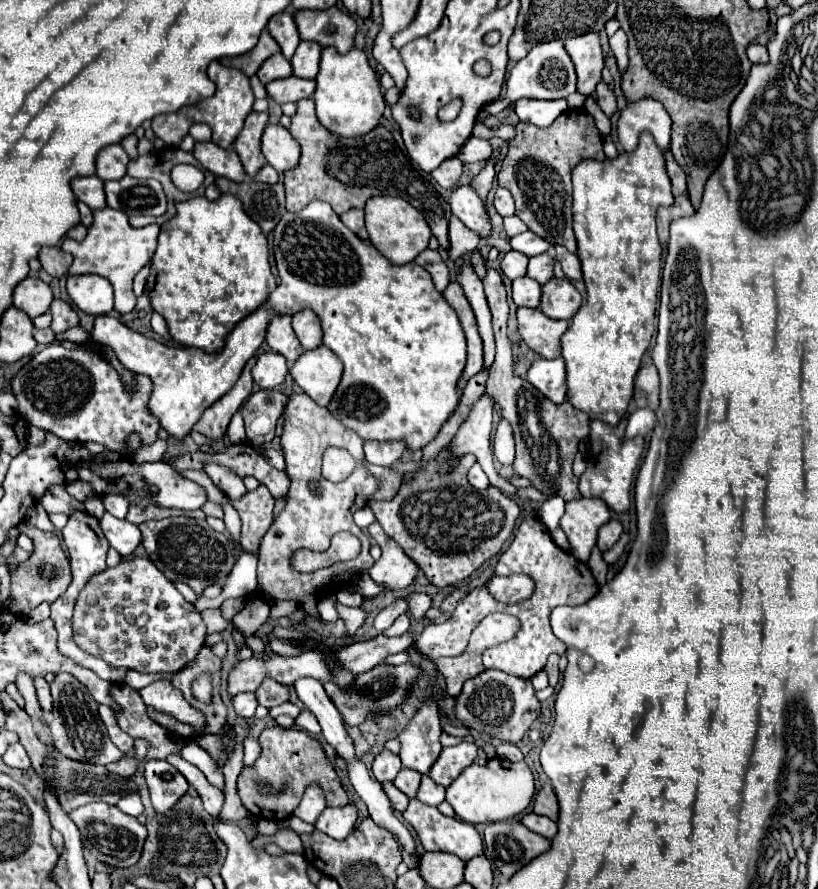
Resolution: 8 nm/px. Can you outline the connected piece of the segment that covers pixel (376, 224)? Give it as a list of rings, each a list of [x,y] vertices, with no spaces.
[[[379,196],[369,200],[365,206],[365,224],[371,244],[391,262],[391,264],[407,264],[415,260],[417,254],[421,254],[427,248],[431,230],[421,216],[407,200],[403,198],[391,198],[391,196]]]

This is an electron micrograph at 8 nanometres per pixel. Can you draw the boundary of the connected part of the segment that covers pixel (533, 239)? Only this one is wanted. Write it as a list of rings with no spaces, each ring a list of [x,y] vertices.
[[[527,230],[527,232],[517,234],[517,236],[511,238],[511,248],[517,250],[517,252],[523,252],[525,256],[537,256],[537,254],[547,252],[551,248],[551,244]]]

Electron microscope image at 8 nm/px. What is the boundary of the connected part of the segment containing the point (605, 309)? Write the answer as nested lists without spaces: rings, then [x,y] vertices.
[[[641,132],[633,152],[619,152],[613,160],[583,160],[573,168],[571,176],[573,232],[587,286],[587,304],[579,308],[569,330],[561,338],[563,360],[567,364],[567,402],[589,414],[591,420],[603,420],[609,426],[617,426],[633,398],[633,380],[655,330],[655,302],[661,286],[661,246],[655,230],[655,212],[659,206],[669,206],[673,202],[671,182],[665,170],[663,152],[649,132]]]

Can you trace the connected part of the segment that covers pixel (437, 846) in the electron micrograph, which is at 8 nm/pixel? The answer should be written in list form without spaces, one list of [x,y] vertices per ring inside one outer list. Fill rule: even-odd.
[[[413,798],[409,802],[409,808],[403,812],[403,818],[415,828],[417,838],[421,840],[421,844],[427,852],[449,852],[449,854],[459,856],[463,862],[471,860],[473,856],[483,854],[483,840],[477,834],[477,830],[473,828],[473,824],[463,822],[459,818],[447,818],[437,808],[427,806],[427,804],[419,802],[417,798]]]

